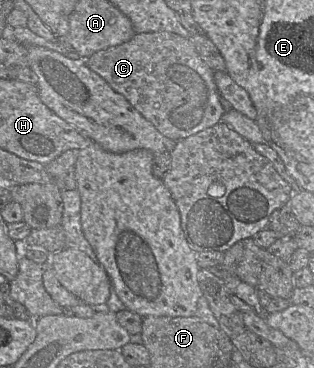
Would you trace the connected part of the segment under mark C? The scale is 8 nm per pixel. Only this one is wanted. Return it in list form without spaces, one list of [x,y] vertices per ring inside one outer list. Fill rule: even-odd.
[[[167,31],[136,33],[129,41],[99,50],[86,60],[88,67],[100,75],[165,137],[180,140],[220,122],[225,109],[214,80],[214,71],[201,59],[191,37]]]

